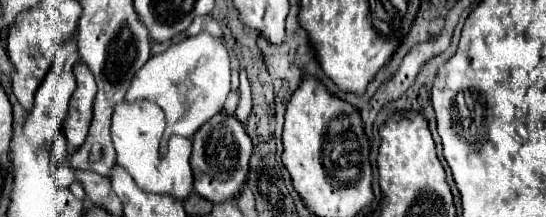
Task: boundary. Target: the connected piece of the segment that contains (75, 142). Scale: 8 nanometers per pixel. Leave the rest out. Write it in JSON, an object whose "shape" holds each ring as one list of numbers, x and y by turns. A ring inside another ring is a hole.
{"shape":[[78,62,78,66,74,66,74,76,76,76,76,90,70,98,68,118,64,122,64,134,68,138,68,146,78,148,86,140,92,122,96,82,88,66,84,66,84,62]]}

